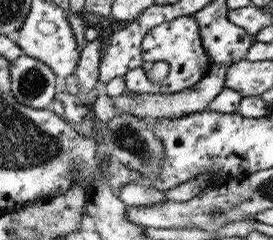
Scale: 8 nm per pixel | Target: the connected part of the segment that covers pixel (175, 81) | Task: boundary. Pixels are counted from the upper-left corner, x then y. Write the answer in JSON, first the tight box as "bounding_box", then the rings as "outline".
{"bounding_box":[123,16,210,94],"outline":[[[183,16],[165,23],[160,23],[157,27],[152,27],[141,41],[141,60],[165,61],[169,65],[168,74],[162,82],[154,84],[146,78],[146,73],[141,66],[127,71],[123,75],[126,92],[137,92],[138,94],[171,94],[177,91],[192,87],[197,81],[202,79],[209,65],[210,58],[204,51],[200,40],[200,31],[196,20],[191,16]]]}

